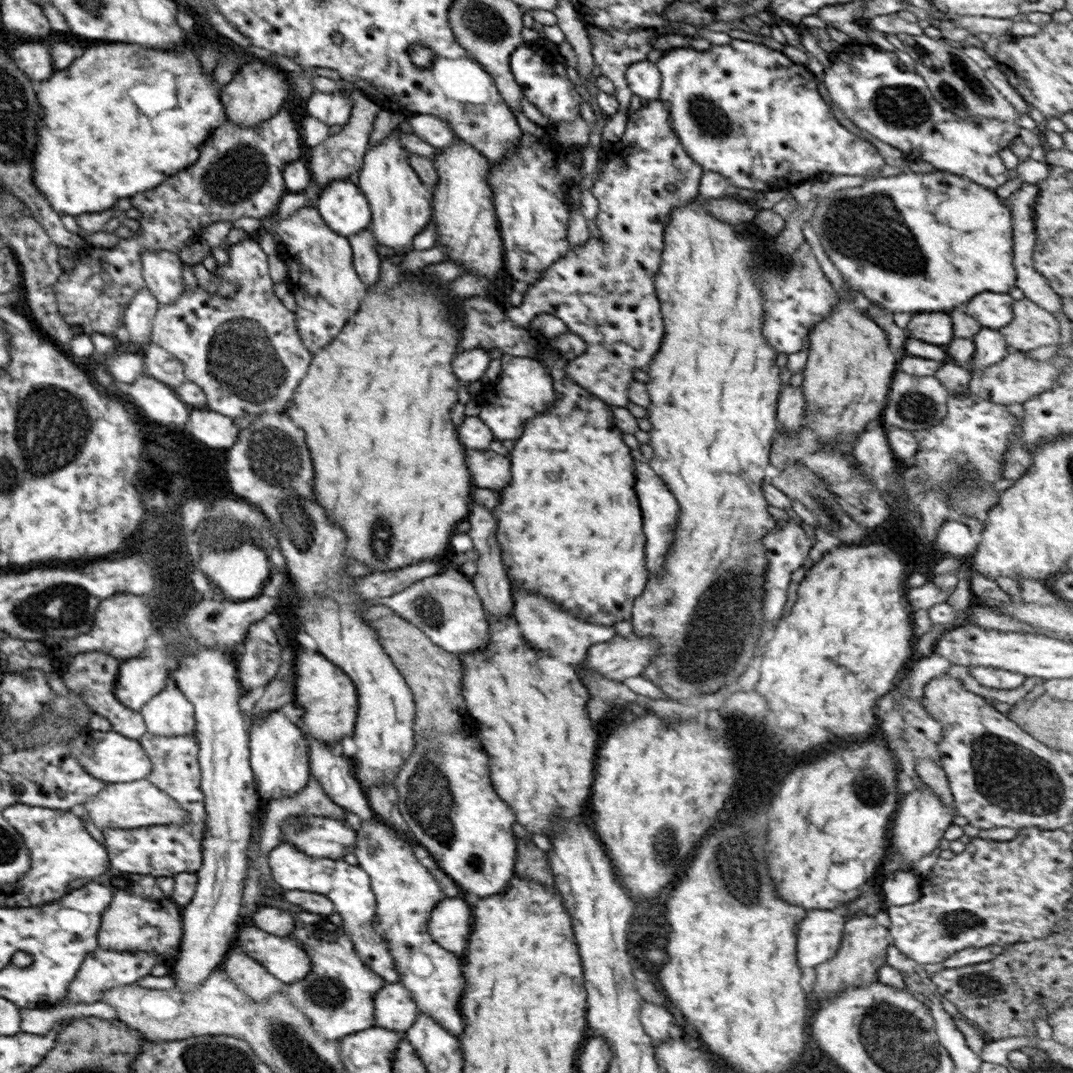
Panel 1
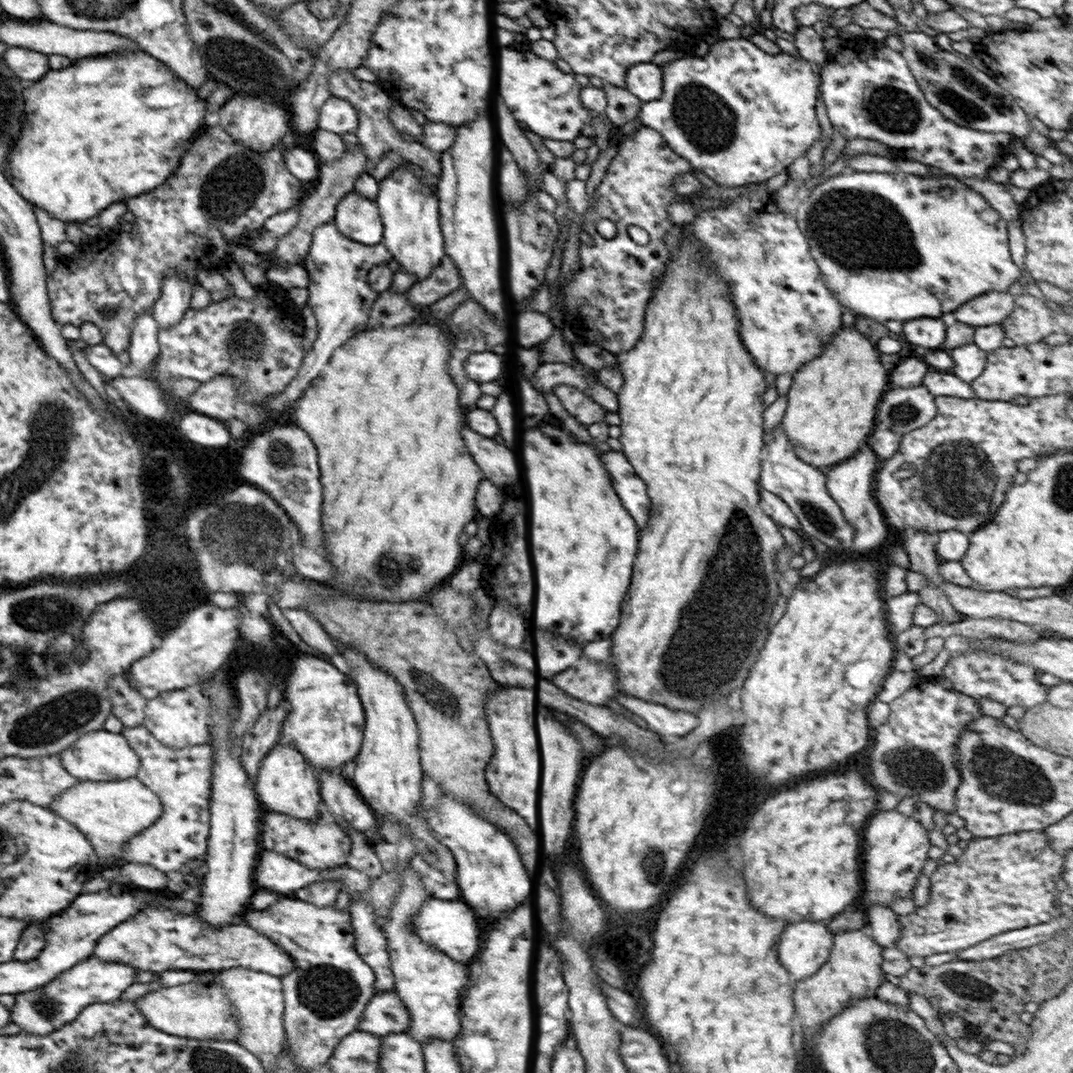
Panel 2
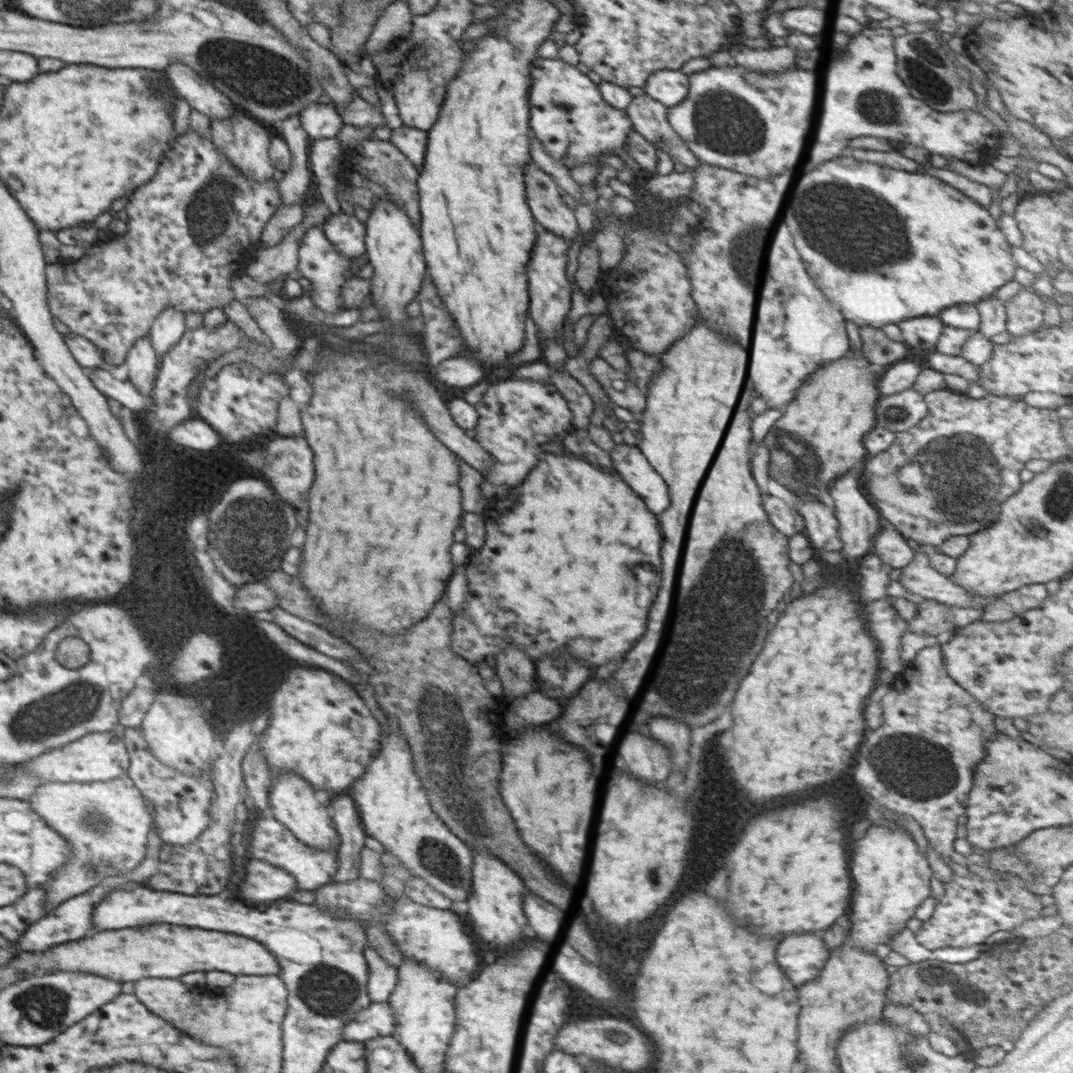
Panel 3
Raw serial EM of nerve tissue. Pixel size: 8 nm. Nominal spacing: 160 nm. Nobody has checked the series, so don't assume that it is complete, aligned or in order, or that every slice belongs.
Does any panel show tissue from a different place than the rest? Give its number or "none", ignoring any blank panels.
none

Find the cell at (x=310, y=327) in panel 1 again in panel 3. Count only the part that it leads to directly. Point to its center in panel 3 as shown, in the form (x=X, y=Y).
(x=327, y=270)

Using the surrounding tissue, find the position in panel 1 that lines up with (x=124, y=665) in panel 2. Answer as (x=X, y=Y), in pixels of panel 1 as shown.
(x=120, y=665)

